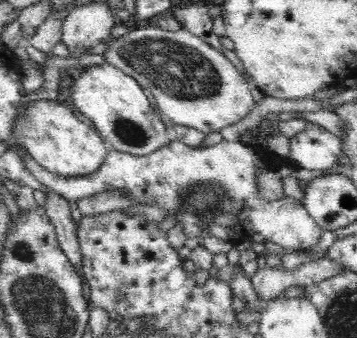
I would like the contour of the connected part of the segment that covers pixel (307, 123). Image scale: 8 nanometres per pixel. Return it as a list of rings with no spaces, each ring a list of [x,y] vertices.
[[[309,118],[298,120],[304,121],[304,126],[289,140],[290,166],[308,170],[332,167],[339,154],[334,134]]]

